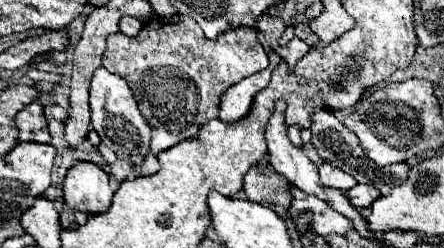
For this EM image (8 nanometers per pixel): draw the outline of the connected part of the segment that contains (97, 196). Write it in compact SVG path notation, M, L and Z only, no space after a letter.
M77 161L65 175L63 181L65 203L83 213L107 211L113 191L109 175L101 165L91 161Z

